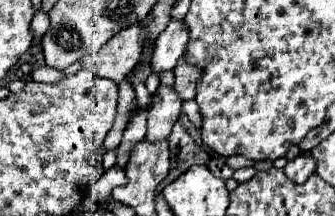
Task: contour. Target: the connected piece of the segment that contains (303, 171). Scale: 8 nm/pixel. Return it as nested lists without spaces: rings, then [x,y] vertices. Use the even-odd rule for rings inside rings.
[[[309,154],[297,156],[295,160],[291,160],[291,162],[285,166],[285,174],[287,174],[293,182],[303,184],[311,174],[315,174],[315,158],[309,156]]]

